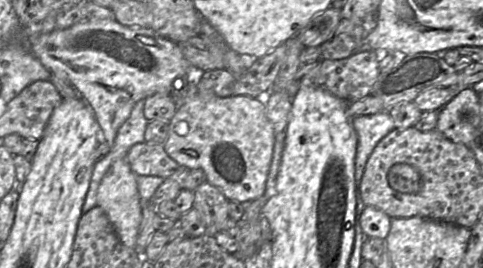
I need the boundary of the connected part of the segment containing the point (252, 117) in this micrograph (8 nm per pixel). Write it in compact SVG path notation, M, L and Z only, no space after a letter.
M192 69L187 72L187 100L179 108L177 108L175 115L168 122L168 134L163 144L165 152L178 164L188 169L199 168L205 173L205 180L211 185L217 187L229 201L236 201L241 204L249 203L253 200L259 199L264 196L266 191L266 182L272 162L274 144L276 133L274 127L266 115L266 106L264 100L260 98L253 98L250 96L233 95L229 97L219 97L212 94L202 94L197 90L196 80L199 78L199 74L203 73L198 70Z

